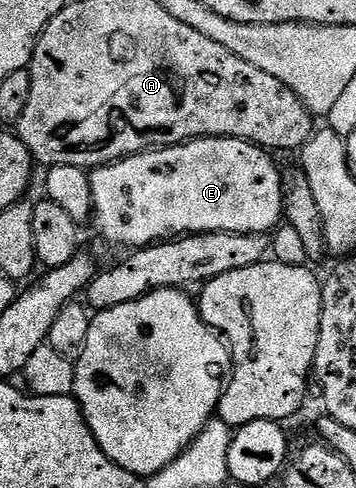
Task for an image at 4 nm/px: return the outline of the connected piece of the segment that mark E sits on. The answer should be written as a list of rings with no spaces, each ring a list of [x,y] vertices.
[[[202,136],[186,144],[152,148],[149,152],[103,164],[90,173],[93,225],[105,243],[126,250],[149,248],[156,242],[200,232],[232,232],[250,236],[258,232],[270,233],[280,227],[283,220],[283,172],[275,165],[274,158],[270,151],[247,140]]]

